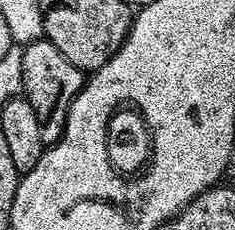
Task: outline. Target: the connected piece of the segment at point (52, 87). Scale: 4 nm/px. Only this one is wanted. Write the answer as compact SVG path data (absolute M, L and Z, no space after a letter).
M46 39L31 42L22 46L21 75L23 76L22 96L37 111L37 119L41 123L41 139L44 146L50 147L63 136L63 129L67 126L67 112L71 100L83 90L85 84L84 70L73 67L57 47Z

